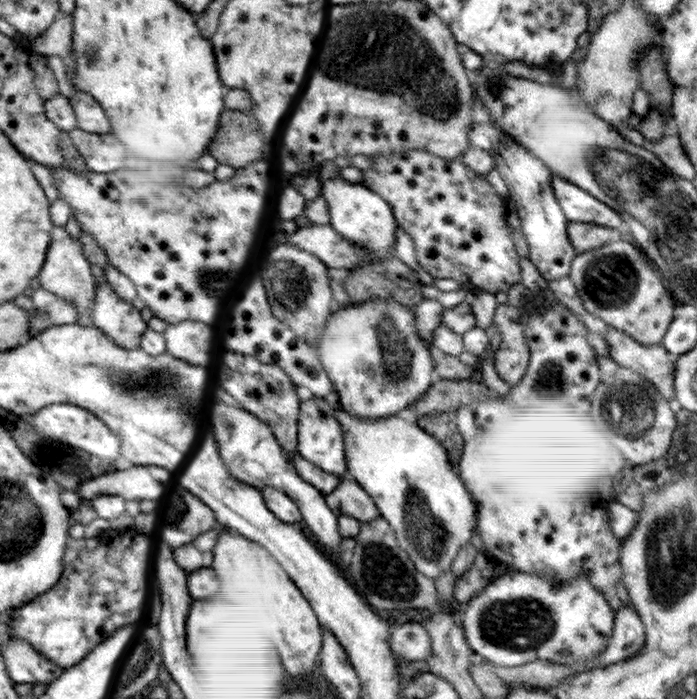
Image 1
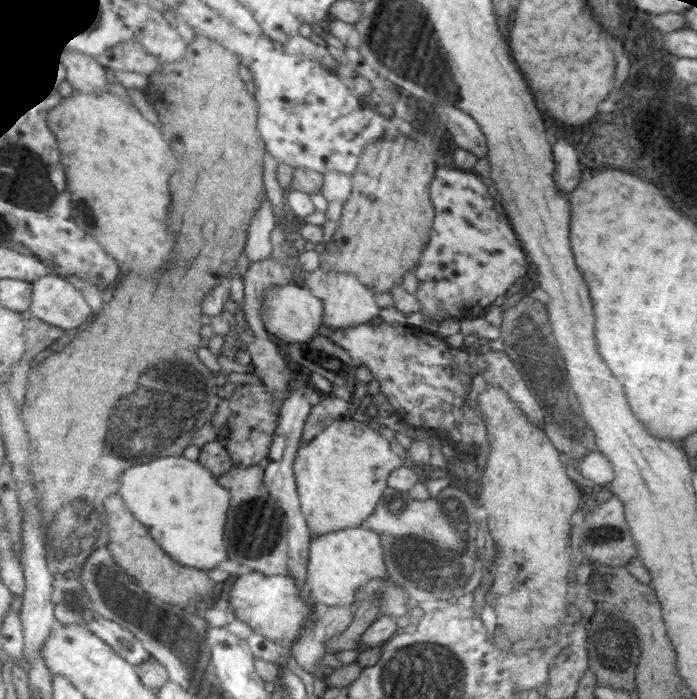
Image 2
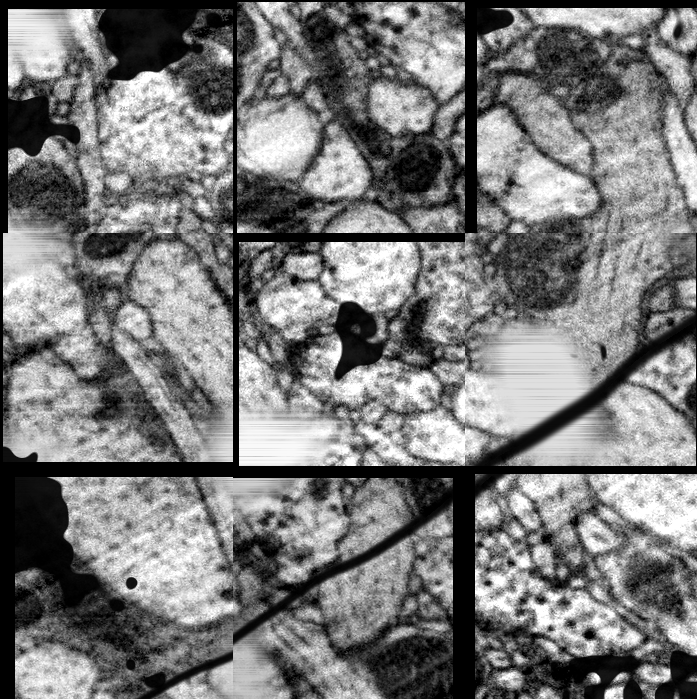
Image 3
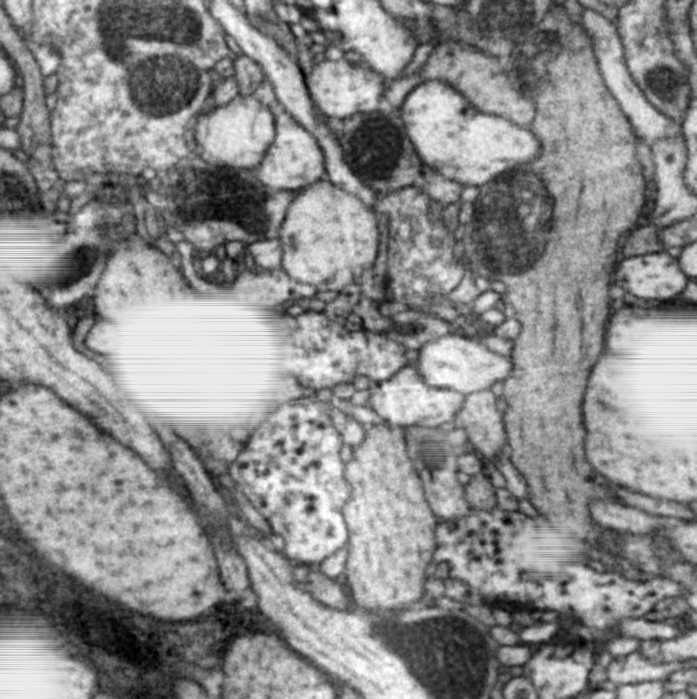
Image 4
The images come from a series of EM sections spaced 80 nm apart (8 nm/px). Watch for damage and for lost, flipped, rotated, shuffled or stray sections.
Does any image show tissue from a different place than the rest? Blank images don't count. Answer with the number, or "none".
1

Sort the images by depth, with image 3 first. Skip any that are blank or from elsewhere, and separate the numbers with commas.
3, 4, 2

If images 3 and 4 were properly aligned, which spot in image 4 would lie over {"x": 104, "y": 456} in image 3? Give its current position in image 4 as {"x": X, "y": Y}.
{"x": 96, "y": 471}

